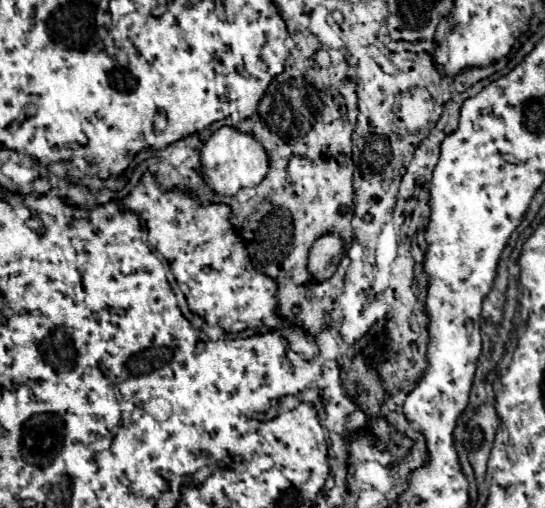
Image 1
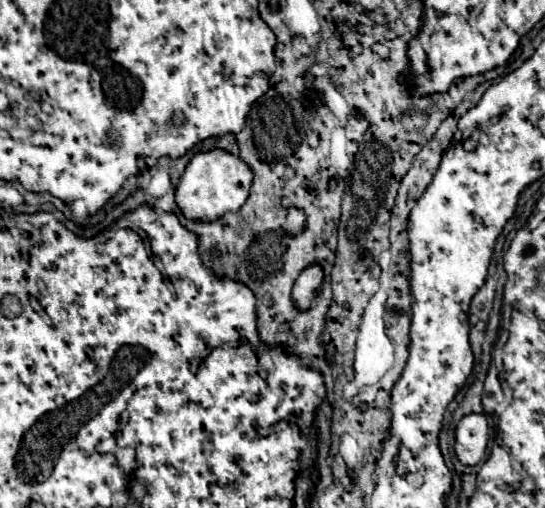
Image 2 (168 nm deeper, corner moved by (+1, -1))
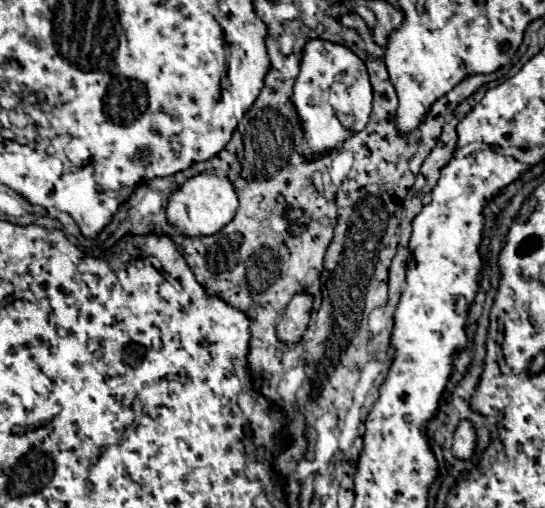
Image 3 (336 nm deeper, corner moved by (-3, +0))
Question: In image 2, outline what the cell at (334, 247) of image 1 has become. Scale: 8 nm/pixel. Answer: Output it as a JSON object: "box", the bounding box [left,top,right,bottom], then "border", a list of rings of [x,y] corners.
{"box":[293,265,323,309],"border":[[[309,265],[303,269],[303,273],[297,277],[293,287],[293,301],[299,309],[307,309],[311,299],[319,295],[323,283],[323,269],[321,265]]]}

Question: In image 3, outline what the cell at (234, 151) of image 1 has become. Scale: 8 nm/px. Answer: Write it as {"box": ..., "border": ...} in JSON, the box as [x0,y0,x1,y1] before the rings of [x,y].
{"box":[167,174,237,236],"border":[[[199,174],[189,178],[181,188],[171,194],[167,204],[167,220],[177,228],[183,228],[185,236],[211,236],[233,220],[237,206],[237,192],[227,178]]]}

